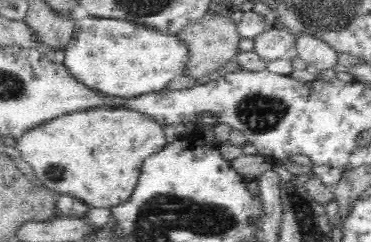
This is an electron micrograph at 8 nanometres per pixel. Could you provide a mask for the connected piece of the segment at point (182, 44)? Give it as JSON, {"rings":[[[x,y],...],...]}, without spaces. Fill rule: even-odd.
{"rings":[[[85,17],[75,22],[73,40],[65,46],[65,66],[77,80],[102,93],[119,97],[136,97],[140,94],[163,90],[179,74],[185,73],[190,61],[187,41],[177,34],[165,33],[148,25],[119,20],[117,18]]]}

